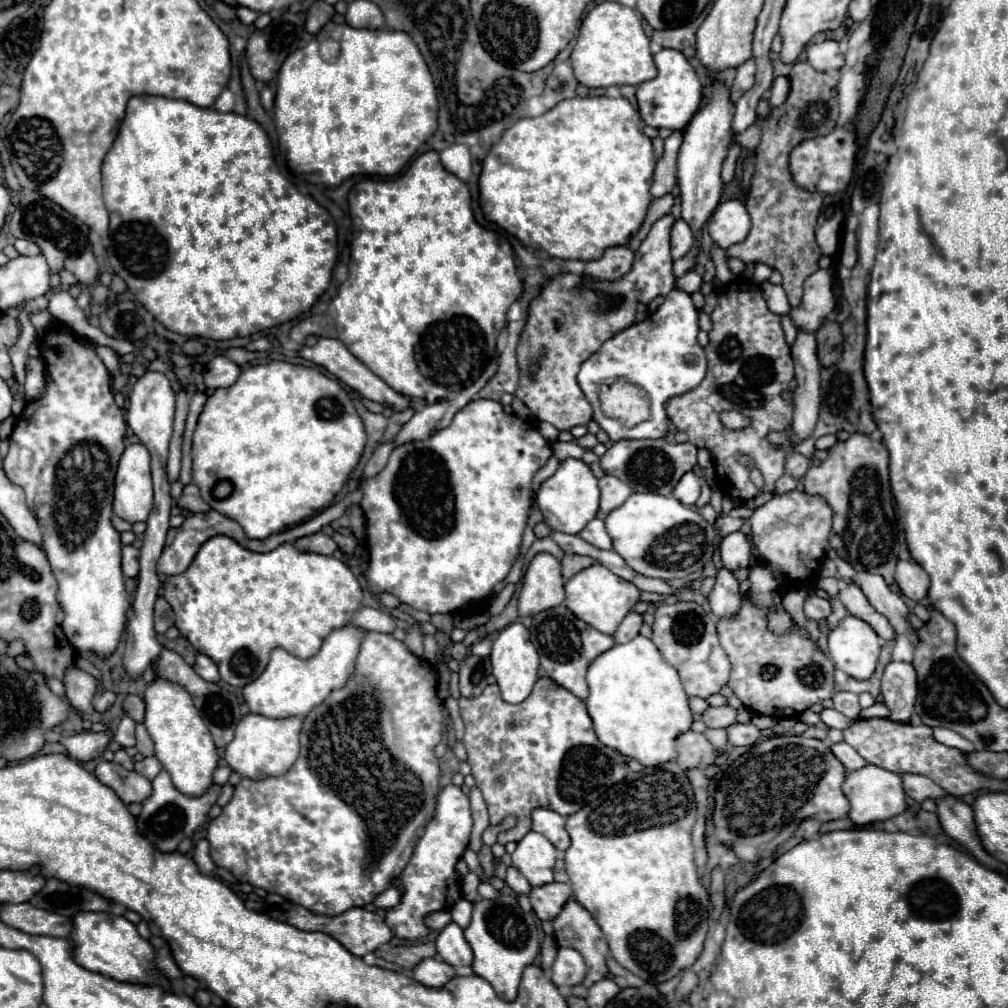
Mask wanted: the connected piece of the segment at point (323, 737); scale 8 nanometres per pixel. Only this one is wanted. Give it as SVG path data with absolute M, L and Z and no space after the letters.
M369 632L361 642L357 666L351 680L341 688L327 696L323 704L313 708L303 720L301 732L301 754L297 762L283 774L283 776L267 776L263 780L241 778L241 782L233 788L233 798L223 812L211 820L207 828L207 840L211 844L211 858L217 866L227 868L237 880L247 882L251 886L263 888L267 892L275 892L285 900L305 906L307 910L323 916L337 916L339 912L347 912L357 906L371 904L377 894L387 890L393 880L403 872L407 866L413 848L417 846L423 828L435 814L437 792L439 792L439 760L435 758L435 746L441 742L443 736L443 706L437 700L437 672L431 664L423 662L421 658L413 656L407 646L395 640L391 634Z

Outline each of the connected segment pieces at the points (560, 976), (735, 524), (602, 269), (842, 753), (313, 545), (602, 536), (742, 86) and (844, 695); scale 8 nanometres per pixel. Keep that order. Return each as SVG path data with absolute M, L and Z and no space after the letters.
M559 948L559 954L551 966L551 980L555 986L575 986L583 982L587 968L583 956L573 948Z
M719 514L715 520L715 530L719 536L727 536L727 534L739 530L743 524L745 524L743 518L731 518L729 514Z
M613 246L607 248L599 260L587 262L583 274L587 278L597 278L597 280L617 280L631 270L633 258L635 252L629 246Z
M835 742L831 744L831 752L837 756L837 760L845 766L847 772L853 772L857 768L863 768L867 762L855 752L855 748L851 748L849 744L845 742Z
M323 532L303 536L295 540L295 548L303 552L317 552L317 554L333 554L337 550L337 544L333 542L331 536L325 536Z
M601 518L591 520L581 532L579 536L583 540L587 540L589 544L593 544L595 548L603 548L603 550L611 550L611 536L605 530L605 522Z
M749 58L741 66L737 66L737 76L731 86L731 100L737 102L753 84L755 84L755 58Z
M835 692L833 694L833 708L839 710L843 716L855 720L855 718L859 718L859 712L861 712L859 696L853 692Z

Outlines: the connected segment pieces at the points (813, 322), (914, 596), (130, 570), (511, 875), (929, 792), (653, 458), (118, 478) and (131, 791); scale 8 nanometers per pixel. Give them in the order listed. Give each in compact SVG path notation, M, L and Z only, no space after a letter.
M817 270L803 282L803 298L801 304L791 308L789 316L797 330L817 332L819 326L827 320L827 316L835 308L835 298L831 290L831 272Z
M899 560L895 568L895 582L903 594L915 602L923 600L929 590L929 576L915 560Z
M123 546L123 574L131 578L139 574L139 548Z
M513 866L507 868L507 876L505 876L505 884L515 892L515 894L529 894L531 892L531 884L521 876L521 872Z
M903 774L903 788L905 788L905 794L909 798L913 798L915 802L923 802L925 798L941 798L945 796L943 788L939 788L931 778L927 776L921 776L921 774Z
M667 438L619 440L601 456L601 468L607 474L627 482L633 492L653 492L661 496L669 496L675 484L681 480L681 476L693 470L695 464L697 464L697 448L693 444L689 442L677 444L669 442Z
M127 444L115 474L113 512L127 522L145 522L153 506L149 452L143 444Z
M99 762L95 768L95 776L105 786L109 786L123 804L143 802L147 800L147 796L151 796L151 782L145 776L129 772L115 762Z

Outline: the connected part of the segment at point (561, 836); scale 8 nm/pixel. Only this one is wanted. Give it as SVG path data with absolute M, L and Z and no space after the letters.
M537 808L531 814L533 820L533 830L543 834L557 850L565 852L569 848L569 834L565 830L565 818L553 810L545 810L545 808Z

